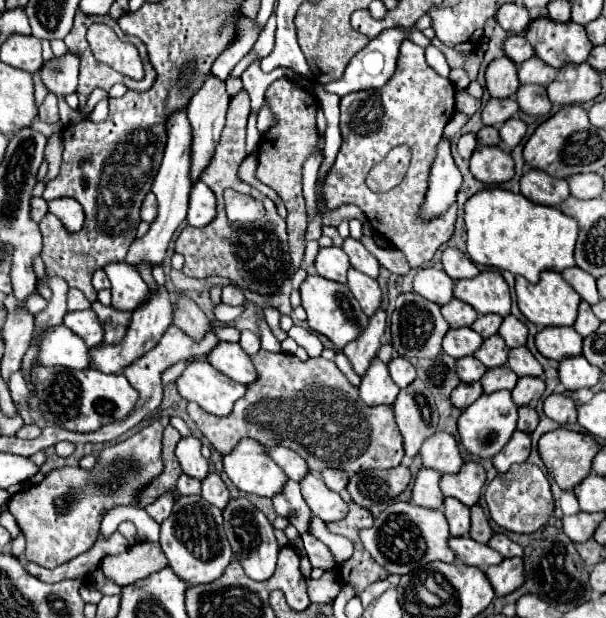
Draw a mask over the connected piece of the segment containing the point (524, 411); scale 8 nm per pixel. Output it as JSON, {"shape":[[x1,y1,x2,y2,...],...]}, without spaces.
{"shape":[[520,406,518,414,520,414,518,416,518,430,532,434,536,430,536,426,538,426,538,412,534,408,530,408,530,406]]}

